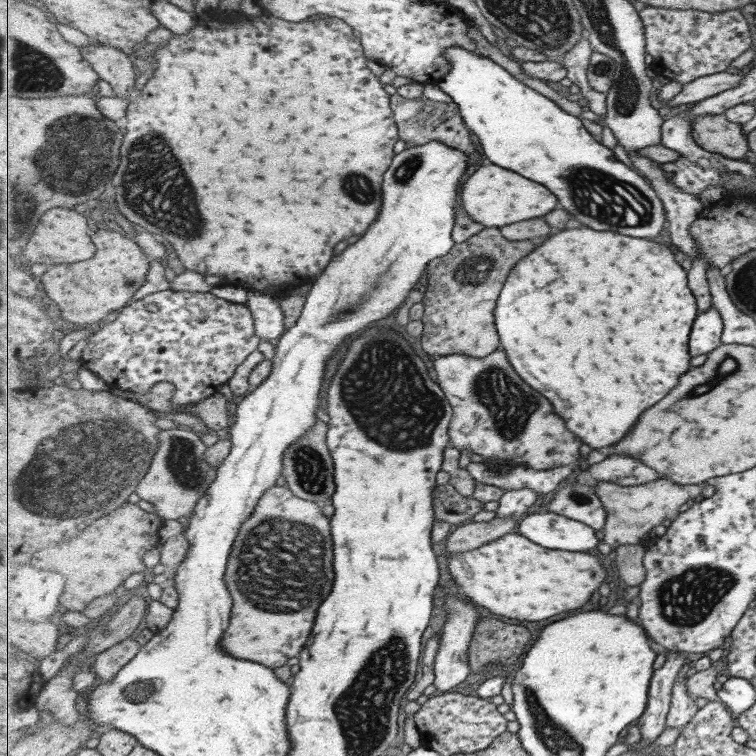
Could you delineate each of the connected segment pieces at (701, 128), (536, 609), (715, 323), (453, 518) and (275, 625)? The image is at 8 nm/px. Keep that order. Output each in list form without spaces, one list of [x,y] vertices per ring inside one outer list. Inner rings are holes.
[[[725,113],[693,117],[692,130],[697,144],[717,155],[741,160],[751,150],[741,124],[730,121]]]
[[[520,532],[509,533],[475,550],[459,554],[451,552],[447,558],[451,578],[467,598],[479,606],[489,608],[491,613],[517,618],[517,620],[529,620],[529,622],[541,622],[557,614],[583,608],[607,580],[607,568],[599,562],[597,556],[585,552],[553,552],[525,538]]]
[[[717,307],[708,308],[707,312],[700,312],[691,336],[691,352],[693,356],[703,356],[719,348],[724,342],[724,321]]]
[[[448,482],[433,489],[433,504],[437,520],[460,526],[471,522],[472,518],[483,511],[483,501],[463,496]]]
[[[259,510],[252,516],[243,524],[241,536],[237,536],[233,556],[229,558],[229,572],[225,576],[233,592],[235,606],[223,648],[231,656],[255,660],[275,669],[299,656],[307,646],[315,626],[317,608],[331,594],[336,576],[334,540],[332,530],[321,534],[313,526],[297,524],[285,518],[267,518],[259,514]]]

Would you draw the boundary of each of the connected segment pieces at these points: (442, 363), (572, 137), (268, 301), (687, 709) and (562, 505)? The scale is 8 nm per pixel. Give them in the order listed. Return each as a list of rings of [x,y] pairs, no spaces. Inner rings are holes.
[[[497,350],[495,354],[489,355],[487,358],[477,358],[464,354],[448,354],[447,356],[436,357],[433,365],[434,370],[436,371],[437,380],[440,380],[441,388],[444,389],[449,402],[454,408],[454,417],[452,418],[451,424],[451,446],[458,448],[463,452],[465,452],[465,450],[470,450],[471,453],[481,455],[484,459],[483,462],[487,465],[500,468],[505,466],[525,465],[534,468],[535,470],[541,470],[583,462],[581,459],[581,444],[584,443],[584,440],[580,436],[577,436],[577,433],[567,430],[565,420],[561,420],[561,416],[555,414],[551,402],[549,402],[545,396],[541,396],[535,388],[531,388],[531,386],[515,372],[515,368],[511,366],[511,362],[509,362],[509,358],[507,358],[507,354],[505,354],[503,350]]]
[[[463,47],[451,48],[447,57],[452,64],[451,70],[444,76],[443,82],[437,85],[459,105],[465,124],[478,137],[483,154],[492,164],[521,173],[529,180],[547,186],[561,200],[563,208],[589,228],[651,239],[659,236],[663,228],[667,228],[668,214],[656,190],[647,184],[643,176],[617,160],[613,149],[595,140],[582,118],[565,112],[554,100],[533,90],[533,87],[521,82],[504,66],[489,57]],[[627,216],[635,216],[635,220],[639,218],[637,226],[629,226]]]
[[[249,289],[248,307],[256,318],[256,332],[263,340],[280,338],[288,329],[285,326],[285,313],[273,297],[264,292]]]
[[[683,678],[681,682],[675,683],[672,691],[672,705],[668,714],[667,728],[676,728],[682,730],[700,709],[695,704],[695,699],[687,691],[687,682],[689,678]]]
[[[577,482],[558,490],[543,510],[584,522],[600,534],[603,533],[608,519],[608,511],[596,489]]]

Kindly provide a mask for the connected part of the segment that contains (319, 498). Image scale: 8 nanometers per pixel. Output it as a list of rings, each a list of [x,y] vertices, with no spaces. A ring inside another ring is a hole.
[[[318,420],[316,426],[312,427],[307,435],[302,436],[287,449],[284,457],[283,476],[288,487],[297,496],[322,506],[332,500],[336,491],[334,461],[328,447],[329,427],[327,423]]]

